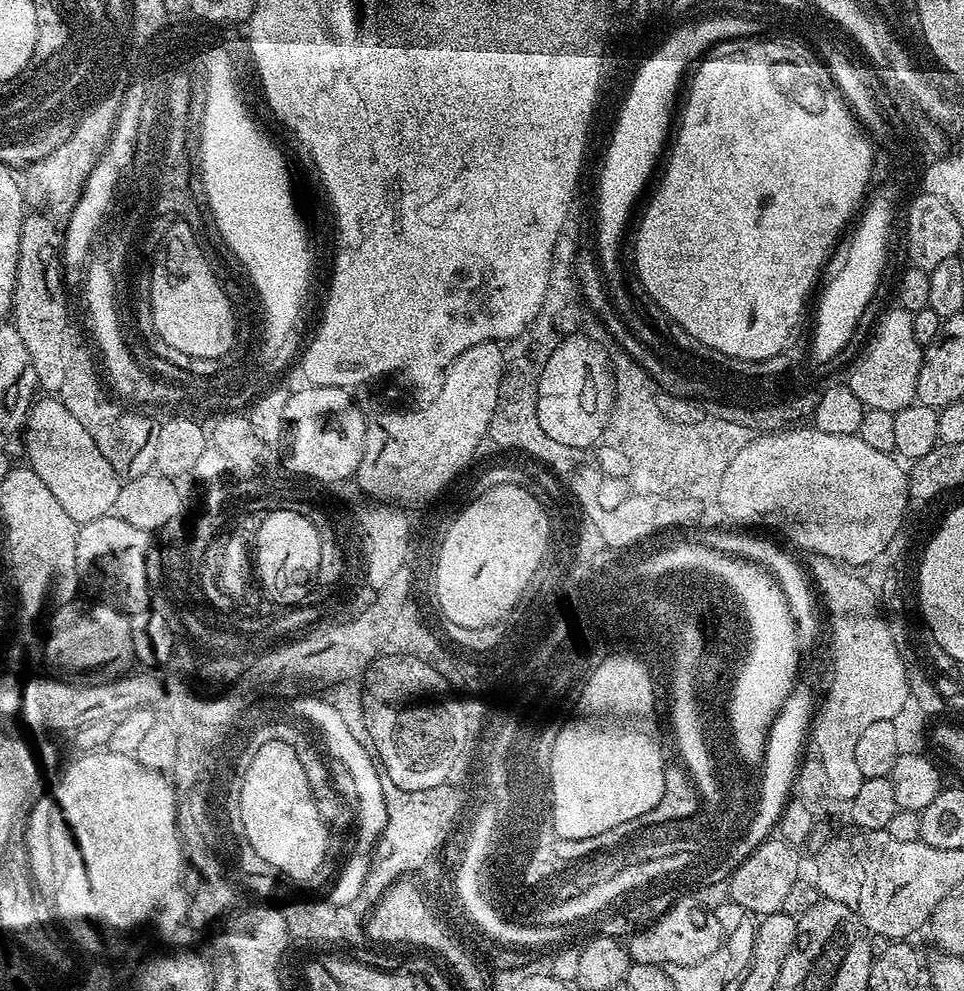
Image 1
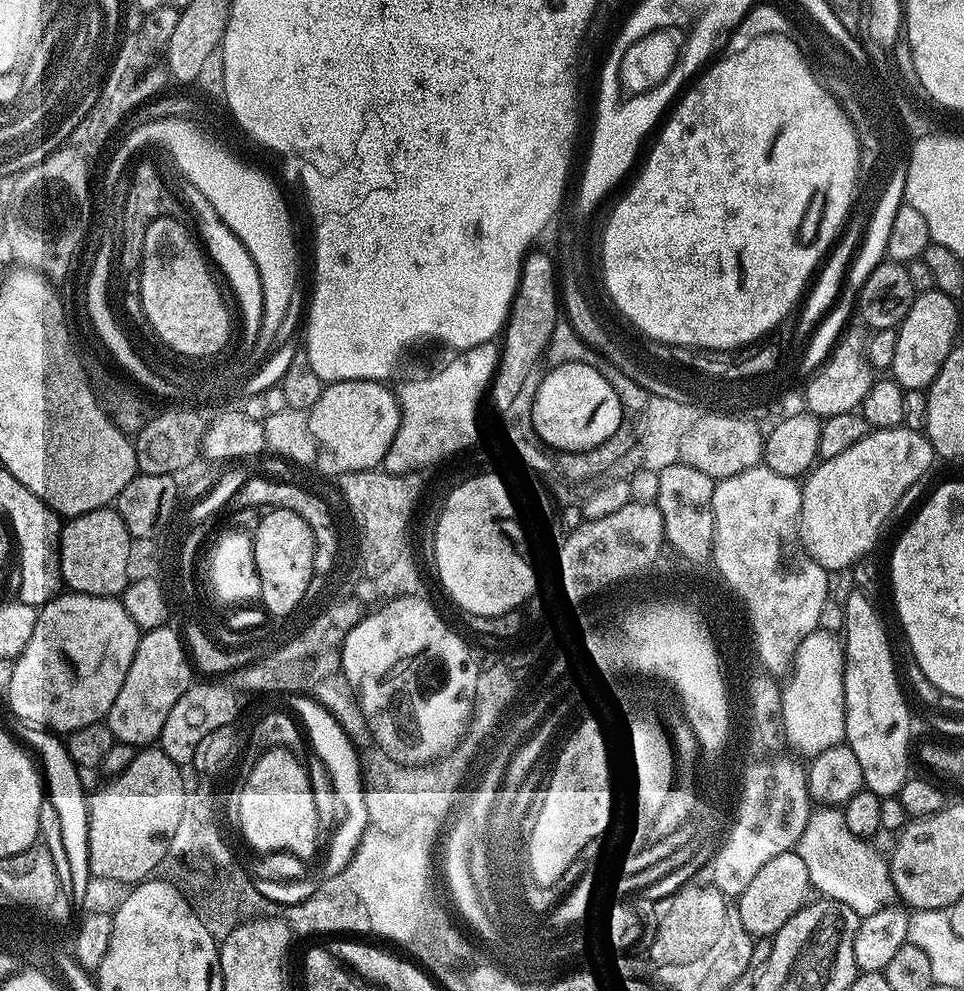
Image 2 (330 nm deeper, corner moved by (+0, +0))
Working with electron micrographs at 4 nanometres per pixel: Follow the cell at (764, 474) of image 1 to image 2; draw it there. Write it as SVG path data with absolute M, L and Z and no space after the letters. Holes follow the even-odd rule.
M877 428L869 431L866 438L854 442L850 450L842 450L842 454L834 454L834 458L820 460L807 473L802 484L803 522L812 535L818 537L816 553L823 555L822 566L829 570L840 570L864 552L865 548L877 547L876 539L884 528L884 523L892 516L892 511L900 504L900 499L923 478L928 467L934 461L932 444L923 431L914 428Z

